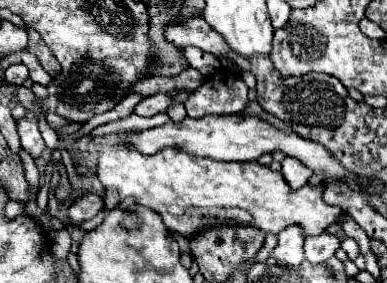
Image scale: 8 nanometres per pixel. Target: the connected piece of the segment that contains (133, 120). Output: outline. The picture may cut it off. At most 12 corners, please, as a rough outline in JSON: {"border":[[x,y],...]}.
{"border":[[136,113],[96,127],[90,135],[140,131],[162,125],[170,117],[158,113],[148,119]]}

